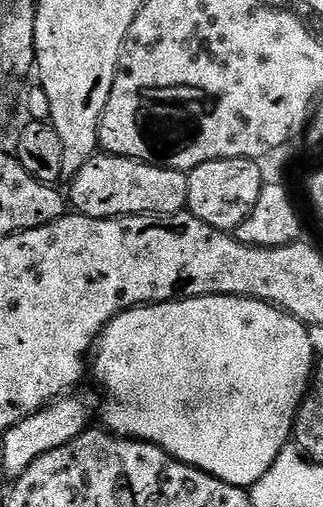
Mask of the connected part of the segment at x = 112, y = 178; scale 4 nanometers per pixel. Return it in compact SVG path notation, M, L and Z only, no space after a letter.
M98 153L76 175L71 176L70 203L77 212L95 219L119 219L121 215L179 215L188 206L188 177L183 171L169 167L153 167L136 159L124 159L120 155Z

